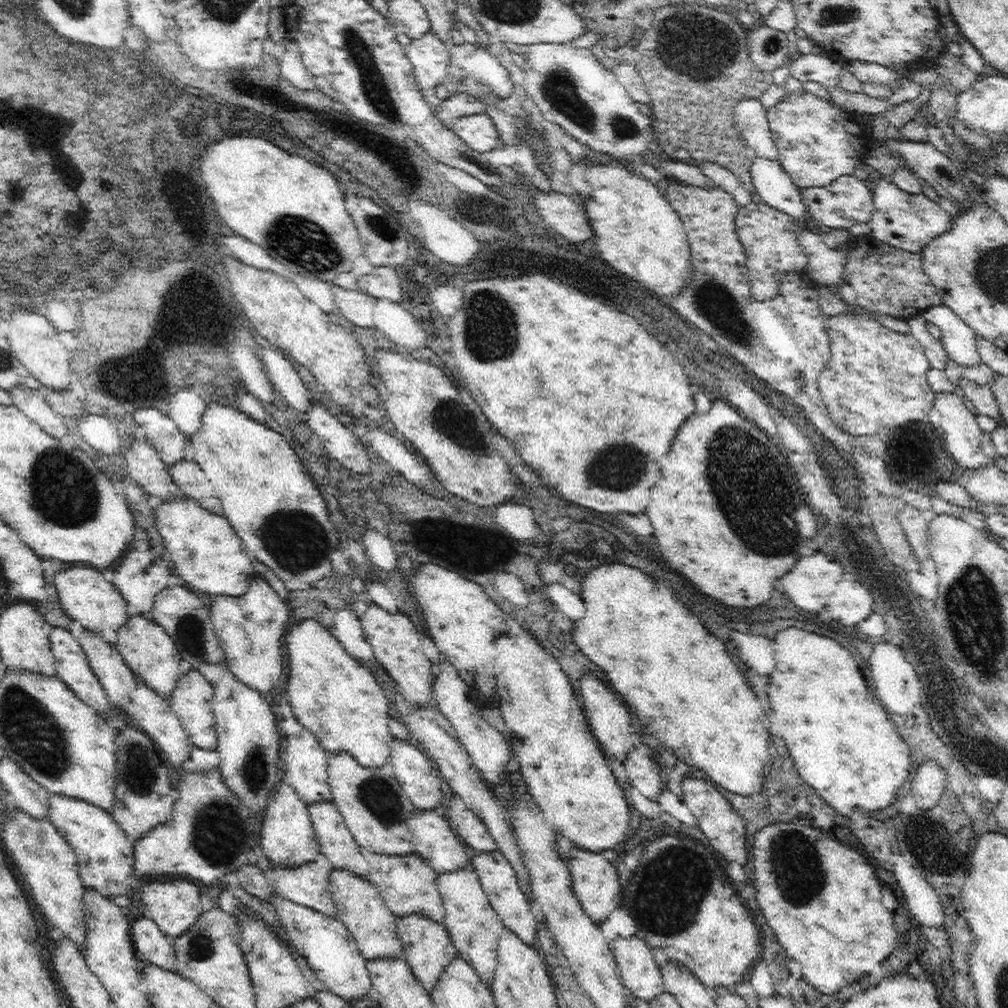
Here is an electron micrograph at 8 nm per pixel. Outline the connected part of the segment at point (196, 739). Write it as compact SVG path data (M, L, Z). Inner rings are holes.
M188 670L180 676L171 709L196 747L215 750L218 733L215 729L215 690L199 670Z

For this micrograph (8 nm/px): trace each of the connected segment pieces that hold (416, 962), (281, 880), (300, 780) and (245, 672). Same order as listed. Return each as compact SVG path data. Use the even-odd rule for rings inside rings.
M418 917L397 918L397 933L403 945L404 959L412 976L432 999L432 994L440 984L440 980L457 958L456 950L449 940L445 926Z
M317 859L301 870L274 871L274 888L278 889L284 898L336 919L338 909L331 891L333 874L328 862Z
M300 732L300 736L288 737L287 748L282 754L284 758L284 775L282 783L300 799L300 803L308 807L333 803L327 766L327 755L308 732Z
M260 576L244 597L214 597L209 610L223 651L224 670L262 698L272 694L284 672L280 638L289 618L286 601L280 600Z

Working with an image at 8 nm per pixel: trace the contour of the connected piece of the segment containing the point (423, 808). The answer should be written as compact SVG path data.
M393 738L390 764L394 767L394 774L402 785L418 813L432 813L442 804L441 776L434 770L435 765L419 749L398 738Z

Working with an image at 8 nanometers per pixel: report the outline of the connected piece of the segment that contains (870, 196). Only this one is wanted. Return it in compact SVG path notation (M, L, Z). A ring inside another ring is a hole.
M855 175L837 178L827 187L810 187L802 191L812 218L815 218L820 225L824 224L830 229L844 228L844 230L848 230L856 224L866 224L875 209L874 190L866 187L864 181Z

